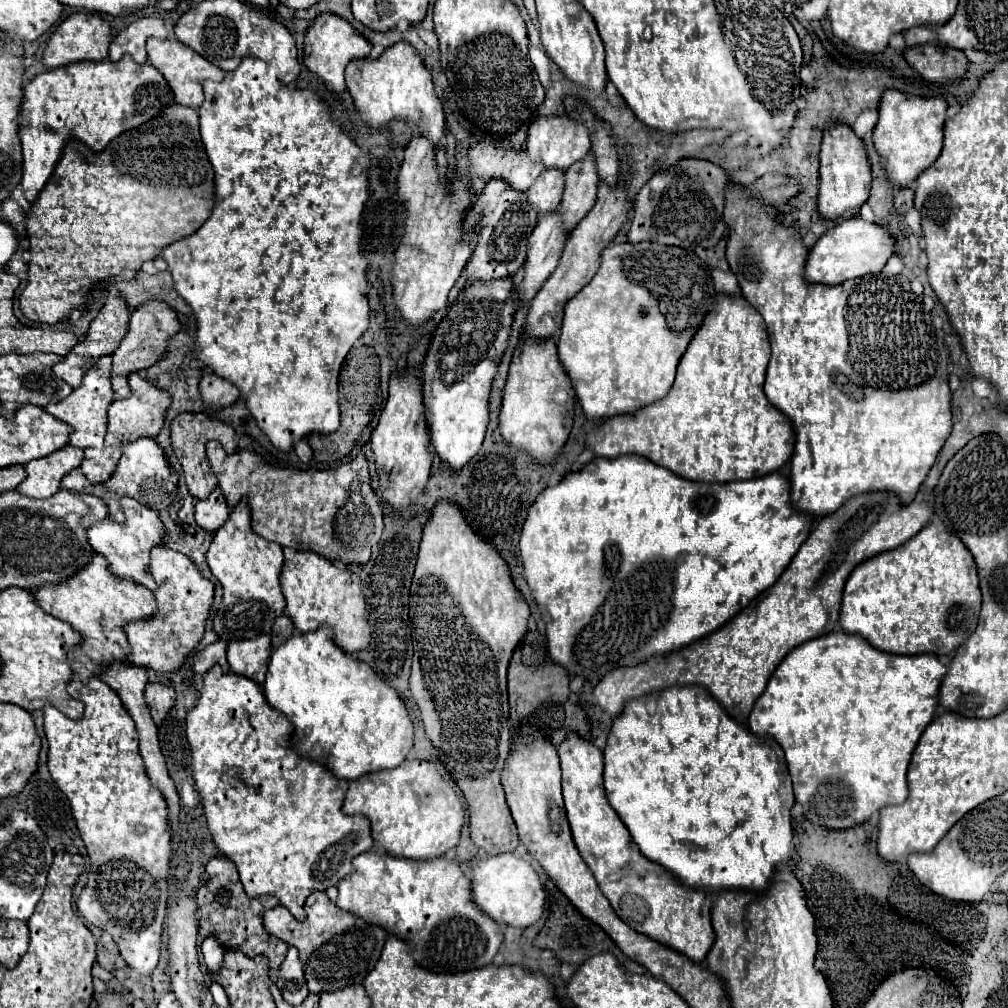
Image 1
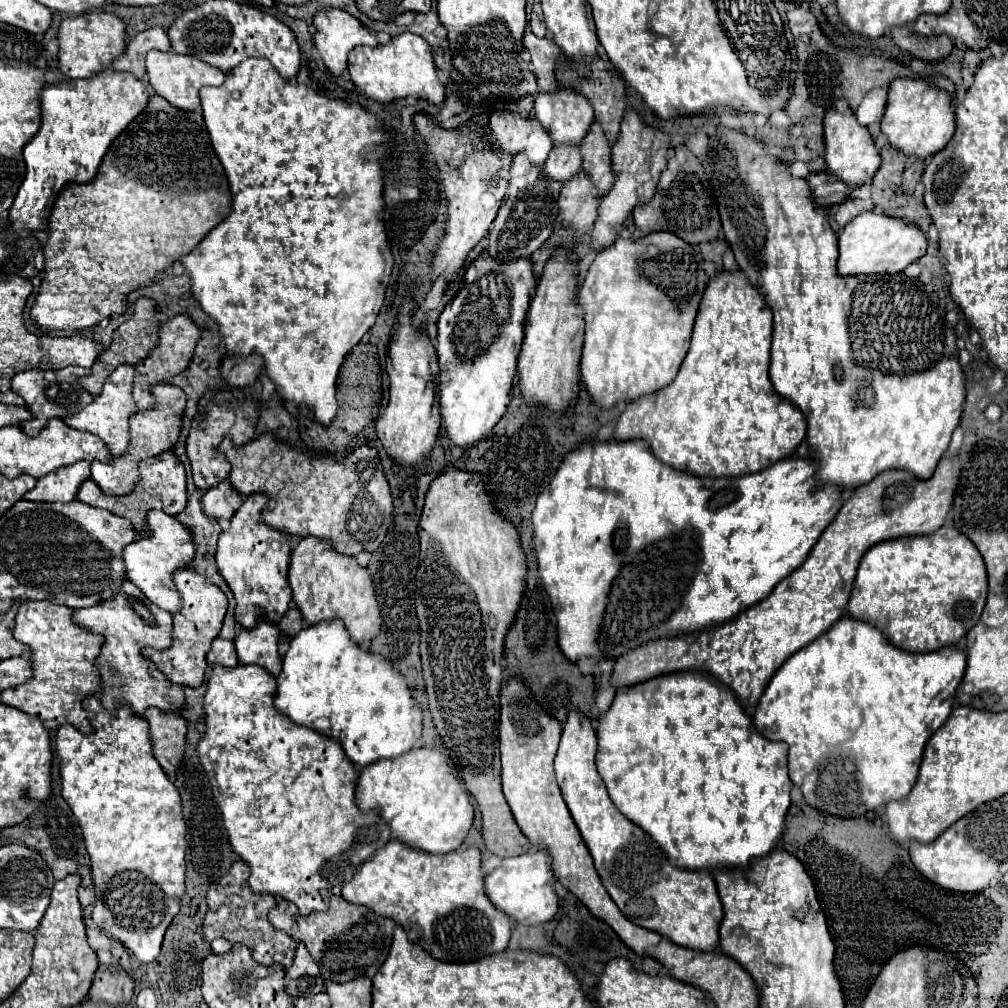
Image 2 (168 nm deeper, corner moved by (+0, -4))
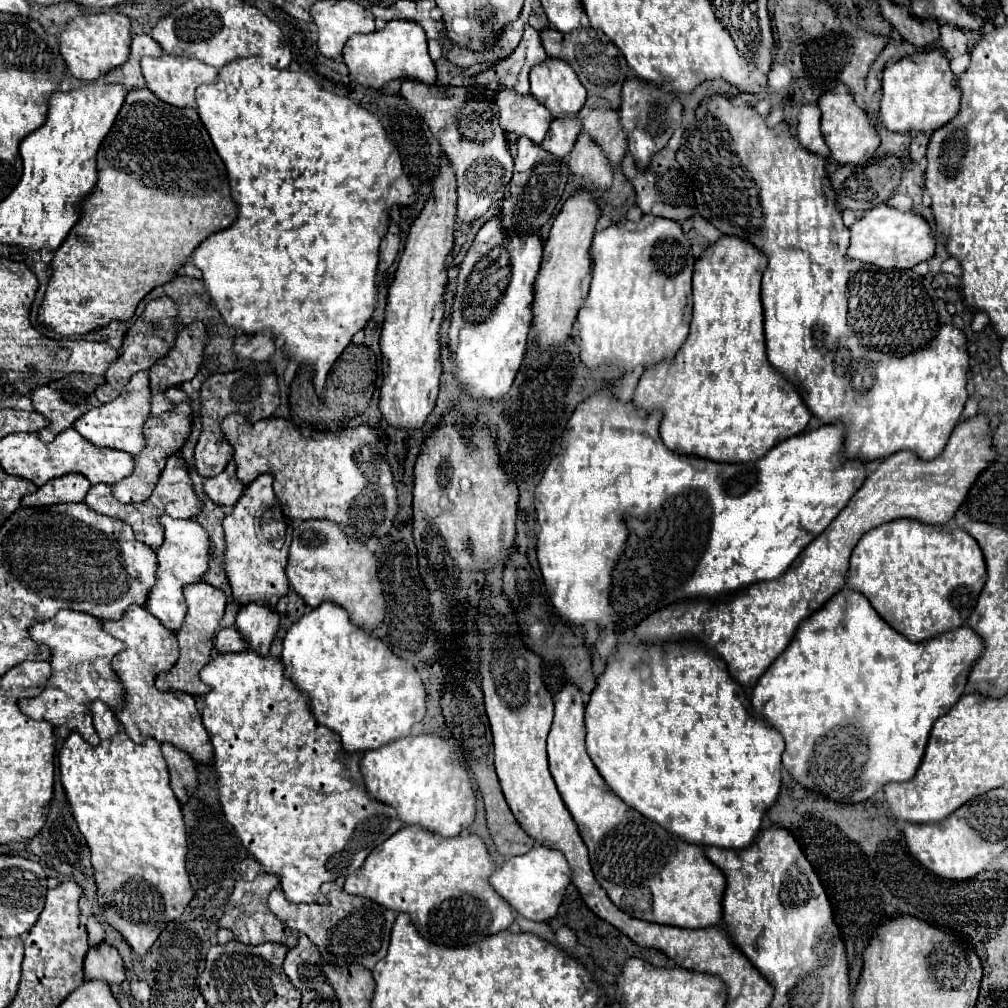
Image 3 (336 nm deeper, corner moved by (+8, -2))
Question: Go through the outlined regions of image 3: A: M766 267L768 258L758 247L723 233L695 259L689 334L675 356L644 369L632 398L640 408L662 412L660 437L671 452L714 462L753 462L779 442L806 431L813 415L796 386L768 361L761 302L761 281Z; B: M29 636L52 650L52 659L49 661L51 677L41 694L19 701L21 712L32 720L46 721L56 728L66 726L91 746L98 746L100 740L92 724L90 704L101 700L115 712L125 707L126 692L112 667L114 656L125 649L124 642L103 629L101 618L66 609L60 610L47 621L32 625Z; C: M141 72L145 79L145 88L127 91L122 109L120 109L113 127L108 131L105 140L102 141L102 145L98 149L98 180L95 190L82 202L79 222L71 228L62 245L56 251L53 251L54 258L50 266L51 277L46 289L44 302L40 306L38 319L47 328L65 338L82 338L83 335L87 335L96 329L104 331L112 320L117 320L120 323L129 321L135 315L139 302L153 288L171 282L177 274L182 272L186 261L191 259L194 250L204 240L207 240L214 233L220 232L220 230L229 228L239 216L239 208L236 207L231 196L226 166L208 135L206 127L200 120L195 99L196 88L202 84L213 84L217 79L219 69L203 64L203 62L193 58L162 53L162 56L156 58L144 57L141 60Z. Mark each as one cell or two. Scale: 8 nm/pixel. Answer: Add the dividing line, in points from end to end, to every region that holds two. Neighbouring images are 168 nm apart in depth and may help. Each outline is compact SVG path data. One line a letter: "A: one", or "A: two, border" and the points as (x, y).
A: one
B: one
C: two, border (145, 87), (167, 103), (177, 107), (189, 106), (196, 109)

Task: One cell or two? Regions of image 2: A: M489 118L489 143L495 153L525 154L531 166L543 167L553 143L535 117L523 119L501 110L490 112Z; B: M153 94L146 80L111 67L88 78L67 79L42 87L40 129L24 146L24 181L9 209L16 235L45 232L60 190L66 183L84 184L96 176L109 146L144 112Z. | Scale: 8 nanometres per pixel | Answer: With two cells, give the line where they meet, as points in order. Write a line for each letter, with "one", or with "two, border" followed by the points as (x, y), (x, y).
A: one
B: one

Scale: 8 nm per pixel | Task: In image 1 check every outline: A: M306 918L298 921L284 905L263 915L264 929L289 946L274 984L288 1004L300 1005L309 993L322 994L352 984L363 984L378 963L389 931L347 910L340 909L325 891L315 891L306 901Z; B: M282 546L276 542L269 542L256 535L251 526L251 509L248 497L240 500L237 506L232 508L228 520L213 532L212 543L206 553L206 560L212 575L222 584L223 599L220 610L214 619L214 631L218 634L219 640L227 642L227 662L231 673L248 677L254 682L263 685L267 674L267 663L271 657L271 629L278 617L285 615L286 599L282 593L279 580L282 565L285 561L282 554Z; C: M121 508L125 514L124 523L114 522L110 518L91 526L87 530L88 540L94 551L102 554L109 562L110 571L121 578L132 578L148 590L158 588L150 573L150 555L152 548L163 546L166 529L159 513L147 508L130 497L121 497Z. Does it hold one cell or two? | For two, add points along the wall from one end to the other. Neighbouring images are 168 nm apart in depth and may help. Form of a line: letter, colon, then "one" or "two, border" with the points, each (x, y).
A: two, border (289, 947), (293, 945), (297, 950), (309, 992)
B: two, border (269, 634), (264, 632), (254, 638), (236, 638), (228, 643)
C: one

